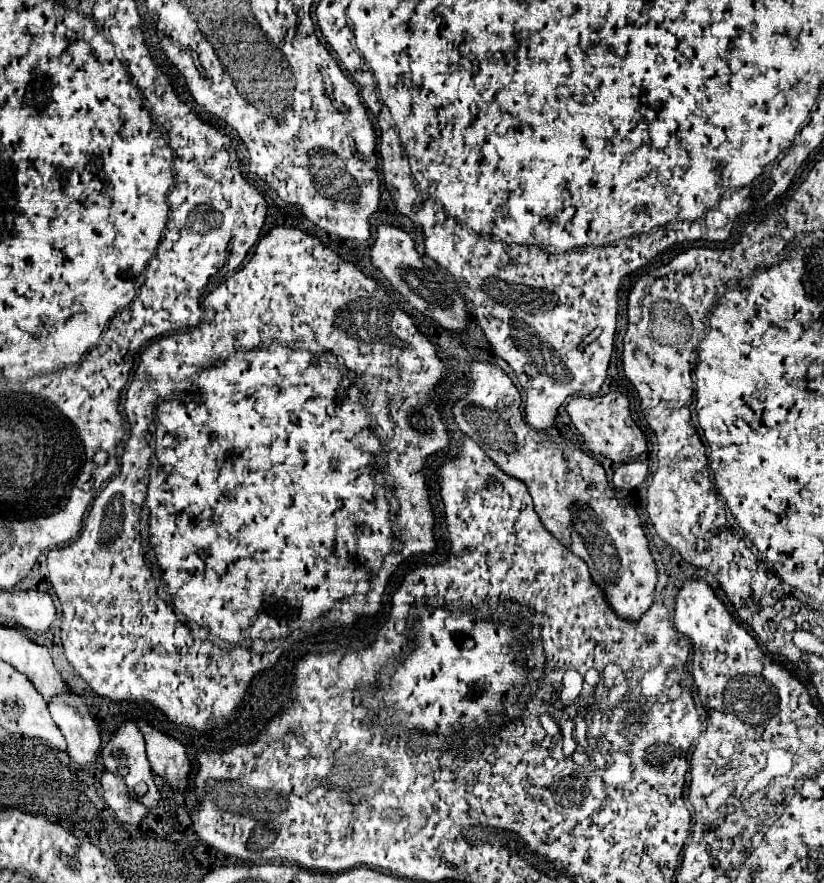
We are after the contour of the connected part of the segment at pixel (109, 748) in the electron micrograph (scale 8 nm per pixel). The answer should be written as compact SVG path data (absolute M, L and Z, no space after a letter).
M125 721L109 743L101 749L101 761L107 771L121 777L129 791L137 783L147 785L147 793L139 799L147 809L155 809L161 801L161 793L153 781L153 771L145 755L145 739L135 721Z

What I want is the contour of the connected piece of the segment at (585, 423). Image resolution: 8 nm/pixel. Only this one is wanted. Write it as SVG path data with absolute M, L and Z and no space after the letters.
M619 391L597 397L573 397L567 405L567 413L571 415L573 425L581 433L583 443L593 457L607 457L613 463L623 465L641 457L647 451L647 441L629 413L629 401Z

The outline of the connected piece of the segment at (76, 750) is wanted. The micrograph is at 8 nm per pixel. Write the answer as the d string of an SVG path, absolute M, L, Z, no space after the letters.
M57 695L49 703L49 713L67 739L67 753L79 765L93 769L99 759L101 731L79 695Z

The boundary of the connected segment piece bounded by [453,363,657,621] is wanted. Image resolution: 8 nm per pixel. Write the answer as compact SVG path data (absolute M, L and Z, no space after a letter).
M473 363L467 399L455 403L459 429L469 435L507 475L523 481L533 497L545 529L569 551L587 561L593 583L605 593L617 617L639 621L655 601L657 569L651 557L641 519L631 499L619 495L605 477L605 469L579 445L551 441L531 429L521 413L521 395L511 379L491 363Z

